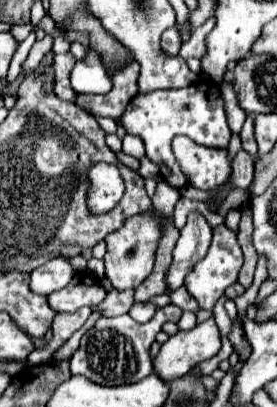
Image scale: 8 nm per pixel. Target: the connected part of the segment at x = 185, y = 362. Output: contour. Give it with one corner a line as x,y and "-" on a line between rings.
207,319
195,325
191,331
179,331
161,345
161,351
153,359
153,369
163,381
183,377
197,363
211,359
221,347
219,329
215,319

